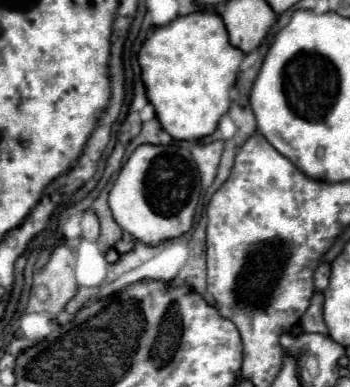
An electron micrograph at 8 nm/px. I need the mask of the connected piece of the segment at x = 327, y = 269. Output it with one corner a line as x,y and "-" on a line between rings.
323,262
317,270
315,270
315,290
325,290
329,284
329,276
331,276
331,264

